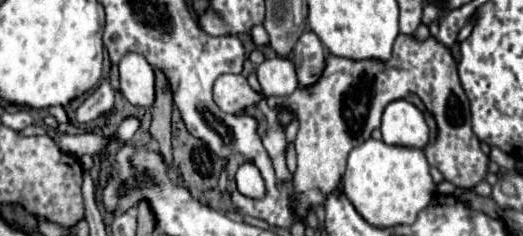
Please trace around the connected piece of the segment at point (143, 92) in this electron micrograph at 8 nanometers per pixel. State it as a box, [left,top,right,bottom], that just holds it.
[119,54,155,108]

